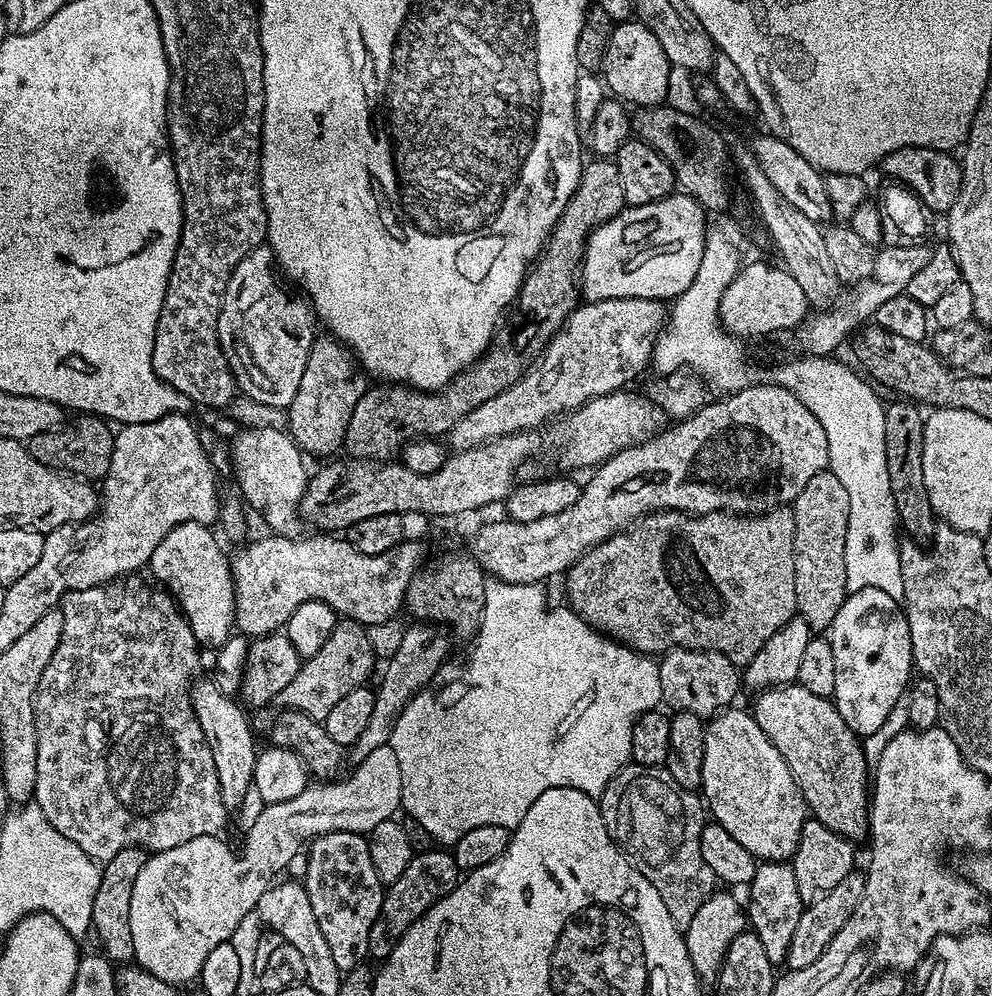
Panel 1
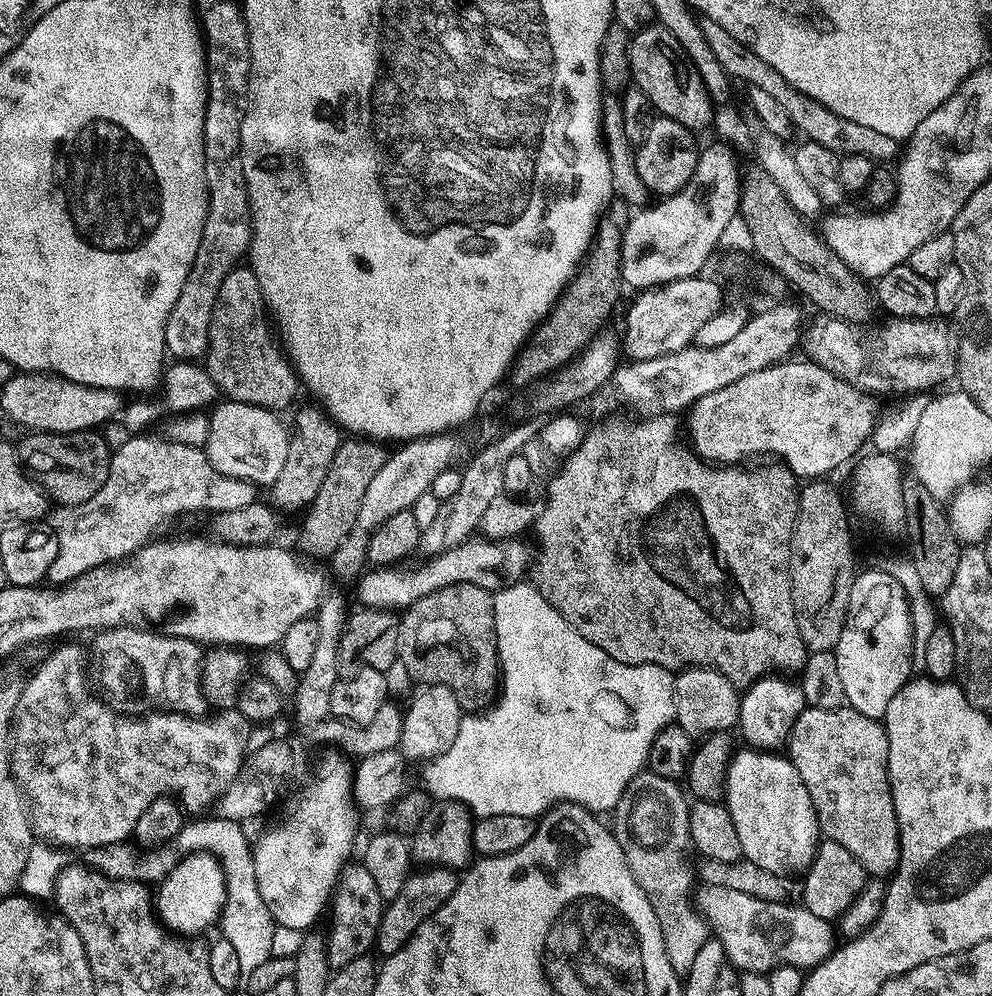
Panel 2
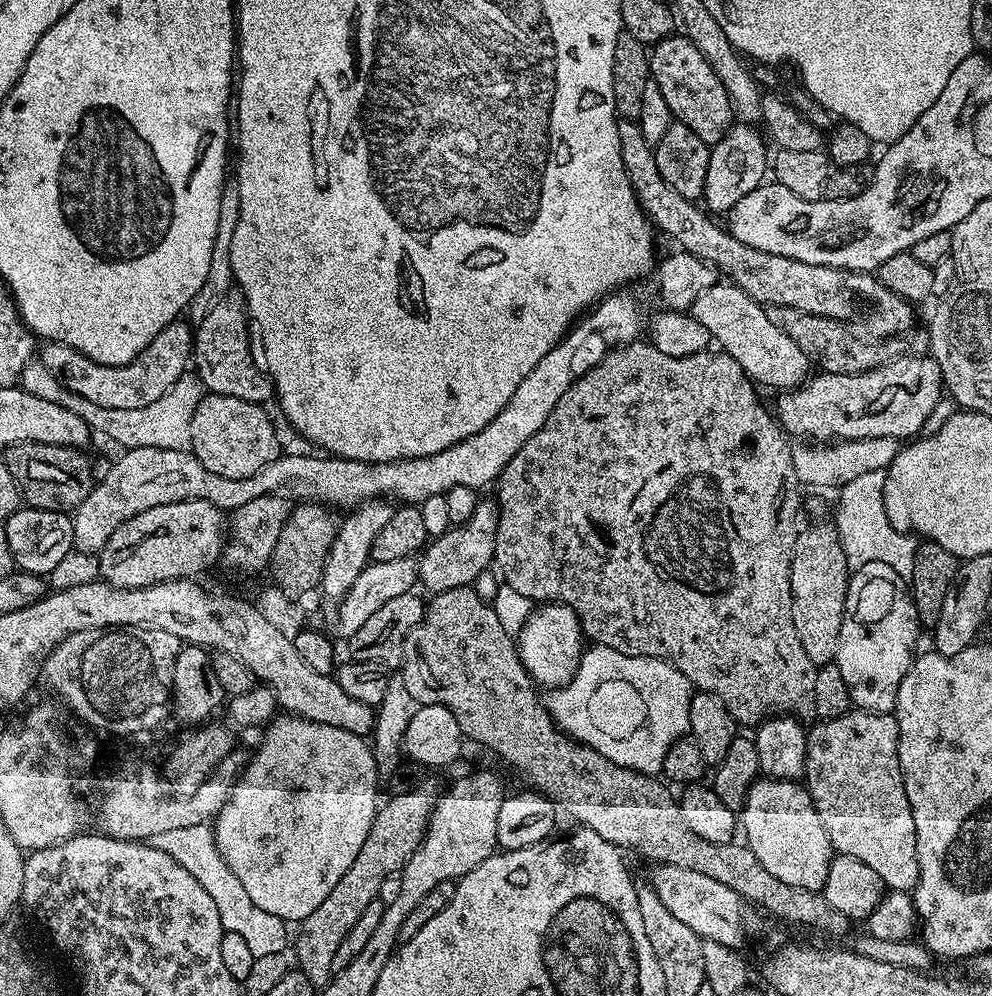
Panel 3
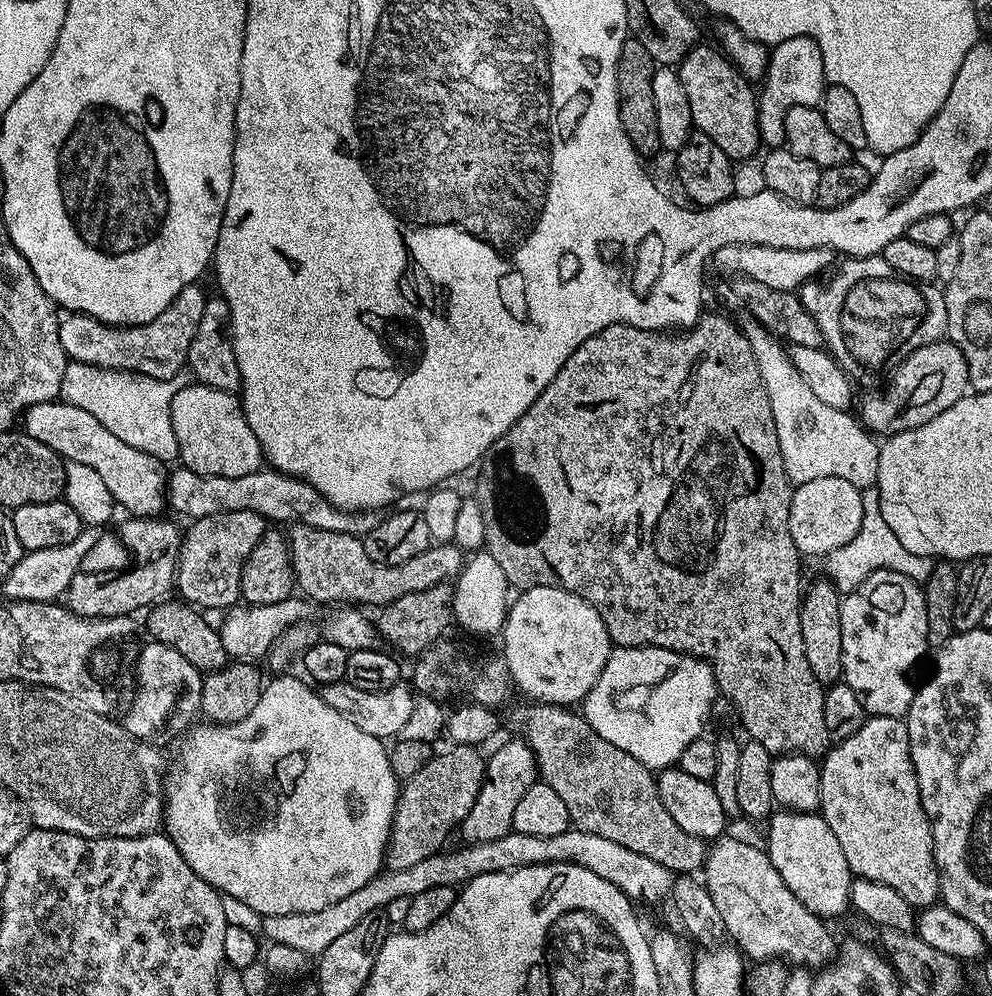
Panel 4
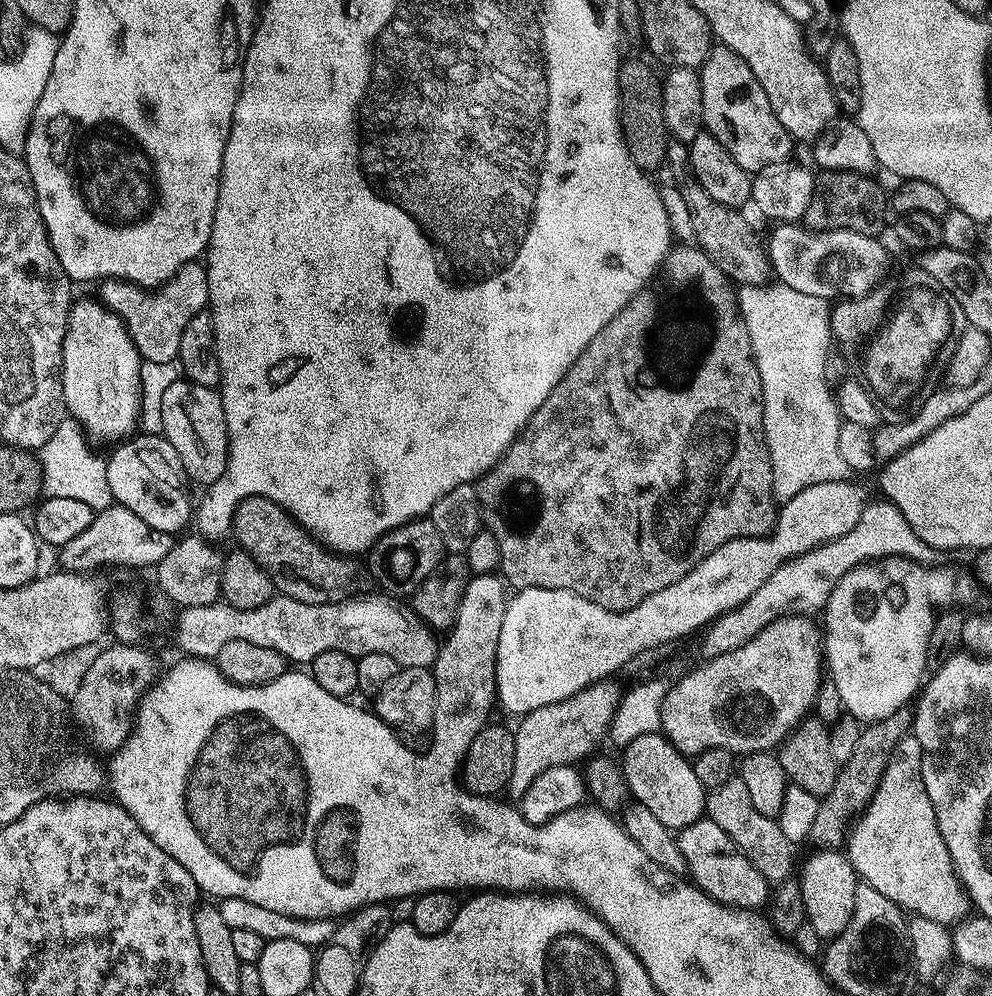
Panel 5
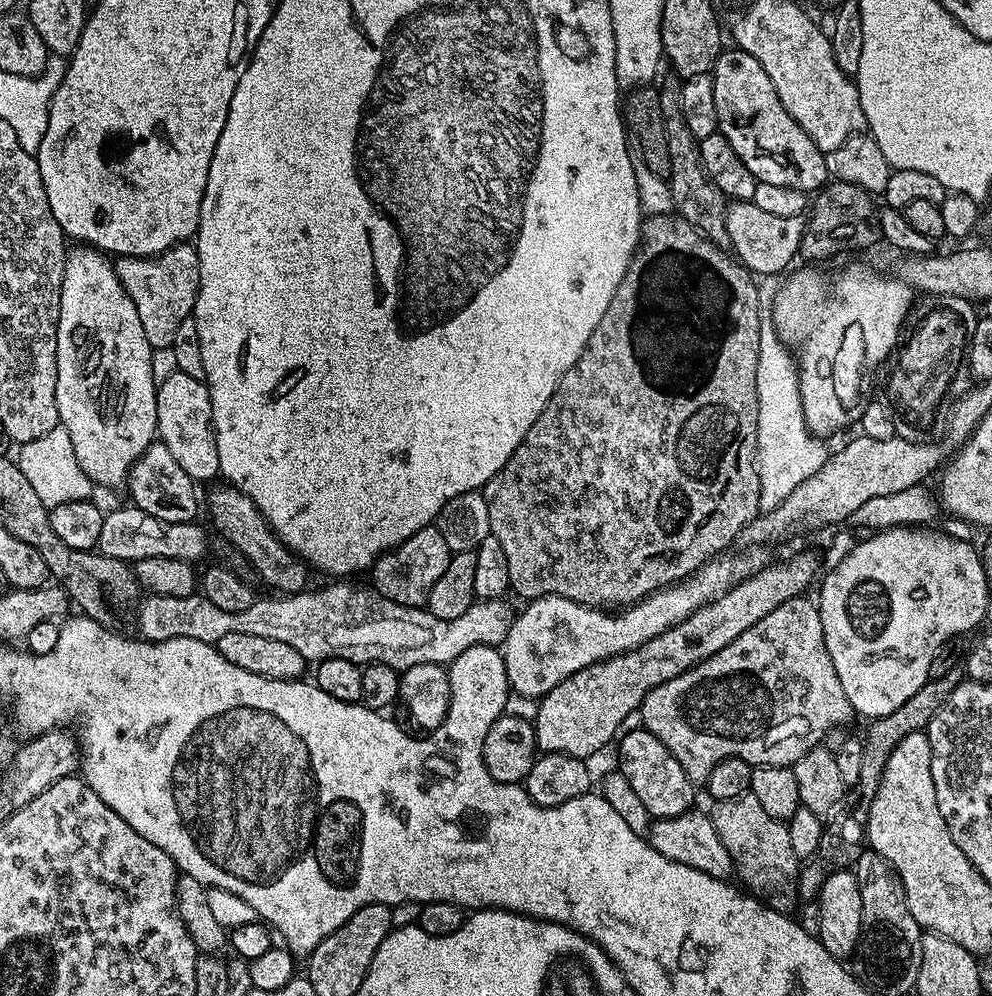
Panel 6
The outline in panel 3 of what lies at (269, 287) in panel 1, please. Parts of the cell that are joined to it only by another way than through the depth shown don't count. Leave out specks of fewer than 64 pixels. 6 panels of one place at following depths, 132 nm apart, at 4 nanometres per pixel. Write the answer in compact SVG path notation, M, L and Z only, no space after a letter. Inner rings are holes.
M231 290L232 292L224 292L212 305L208 308L208 313L200 320L200 325L195 325L194 335L192 337L192 358L191 363L194 365L195 375L200 377L205 389L214 396L229 396L230 398L242 398L242 402L250 402L251 404L259 404L261 406L267 405L267 400L271 401L274 396L274 389L272 387L271 379L266 375L263 368L257 364L252 357L252 347L248 341L248 307L244 304L244 296L238 290Z

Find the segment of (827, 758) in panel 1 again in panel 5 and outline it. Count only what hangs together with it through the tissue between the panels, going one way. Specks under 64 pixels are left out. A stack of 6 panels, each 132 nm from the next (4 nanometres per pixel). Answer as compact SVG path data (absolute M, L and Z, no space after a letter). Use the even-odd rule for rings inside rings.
M915 734L904 736L886 766L882 790L868 804L867 808L855 817L846 836L846 855L852 869L863 883L874 886L878 894L886 894L890 902L903 908L912 916L930 918L930 922L955 925L965 919L970 912L970 901L960 875L942 842L938 830L938 818L934 818L934 806L930 806L930 794L926 794L926 782L922 782L922 746L918 746Z

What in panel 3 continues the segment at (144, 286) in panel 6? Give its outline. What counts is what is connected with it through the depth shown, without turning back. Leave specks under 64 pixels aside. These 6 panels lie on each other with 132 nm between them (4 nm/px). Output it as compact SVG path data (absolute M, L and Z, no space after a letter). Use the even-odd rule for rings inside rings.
M173 322L160 331L158 338L142 350L142 354L134 357L129 364L123 364L117 368L111 368L105 364L95 364L90 358L86 358L78 350L74 350L65 344L53 344L51 342L39 349L38 360L45 368L60 380L64 387L74 394L86 398L86 402L94 402L94 406L106 406L110 410L138 410L138 406L150 406L150 402L162 398L174 382L178 382L180 376L185 375L192 358L191 327Z

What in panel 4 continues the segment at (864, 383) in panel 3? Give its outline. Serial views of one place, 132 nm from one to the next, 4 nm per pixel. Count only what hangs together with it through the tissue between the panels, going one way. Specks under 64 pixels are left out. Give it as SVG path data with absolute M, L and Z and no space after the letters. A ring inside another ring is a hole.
M947 338L935 340L933 344L914 350L891 373L892 381L885 392L868 392L859 397L858 419L867 431L892 436L902 430L910 430L938 418L942 410L950 410L969 391L968 367L962 350Z

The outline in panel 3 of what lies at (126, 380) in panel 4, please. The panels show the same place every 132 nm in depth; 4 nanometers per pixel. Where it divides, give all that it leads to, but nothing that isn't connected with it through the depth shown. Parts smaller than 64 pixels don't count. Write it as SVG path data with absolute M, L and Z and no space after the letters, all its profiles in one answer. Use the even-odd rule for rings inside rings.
M30 362L24 368L22 387L25 392L38 398L46 398L46 402L54 402L66 410L74 410L78 418L85 420L93 433L101 432L108 440L121 444L121 449L129 448L161 448L162 450L178 450L187 452L191 449L190 422L192 412L198 402L206 394L204 384L195 374L185 374L162 394L162 398L150 402L150 406L138 406L138 410L110 410L106 406L94 406L94 402L86 402L78 394L64 387L60 380L39 362Z

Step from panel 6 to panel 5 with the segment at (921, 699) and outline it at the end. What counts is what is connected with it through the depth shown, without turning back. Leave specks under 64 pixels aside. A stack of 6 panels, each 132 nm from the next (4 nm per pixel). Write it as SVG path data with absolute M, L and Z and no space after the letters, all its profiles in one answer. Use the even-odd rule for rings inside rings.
M905 706L861 729L854 752L847 763L837 771L834 790L830 790L830 794L821 799L817 817L811 827L810 838L813 841L818 840L822 843L819 845L828 848L838 848L845 843L848 832L848 821L845 821L863 812L880 790L889 758L896 751L901 738L909 735L913 715L913 711Z

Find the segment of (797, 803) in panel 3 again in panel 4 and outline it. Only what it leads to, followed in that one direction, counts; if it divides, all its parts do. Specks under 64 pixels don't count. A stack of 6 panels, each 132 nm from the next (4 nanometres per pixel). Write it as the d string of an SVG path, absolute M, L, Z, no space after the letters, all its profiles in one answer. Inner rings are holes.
M776 810L766 827L766 851L770 862L774 862L774 870L782 874L782 882L790 886L790 894L794 894L806 910L815 916L829 918L849 907L848 894L854 877L846 862L846 854L842 854L842 846L838 846L838 838L834 838L834 830L826 826L823 816L816 812Z

